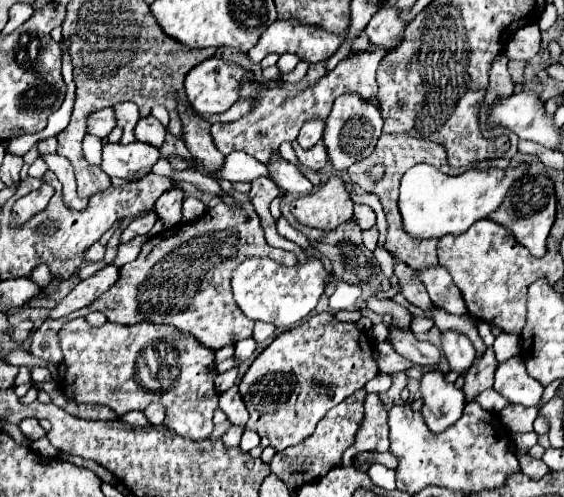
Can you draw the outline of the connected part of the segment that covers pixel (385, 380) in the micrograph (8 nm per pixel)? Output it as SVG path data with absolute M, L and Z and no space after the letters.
M377 373L377 375L365 385L365 389L367 389L367 391L373 391L373 393L383 393L383 391L387 391L389 387L391 387L391 377L385 375L385 373Z

